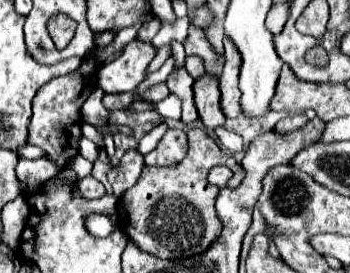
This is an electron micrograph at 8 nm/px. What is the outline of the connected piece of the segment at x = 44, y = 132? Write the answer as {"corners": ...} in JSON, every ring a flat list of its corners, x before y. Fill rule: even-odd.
{"corners":[[93,55,85,57,83,65,75,73,51,79,35,95,35,113,29,123,29,143,41,147,47,153,47,159,55,161,57,165,67,165,67,161,73,157,73,153,63,151,67,145,65,129,67,129,67,125,77,127,77,123,79,123,79,109,81,109,83,101,87,99,89,87,91,87,91,71,97,71,97,65,93,63]]}

